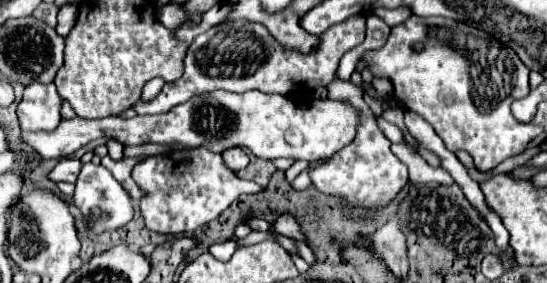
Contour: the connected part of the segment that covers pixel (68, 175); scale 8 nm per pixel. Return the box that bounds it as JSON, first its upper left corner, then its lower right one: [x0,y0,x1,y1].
[48,158,82,182]

